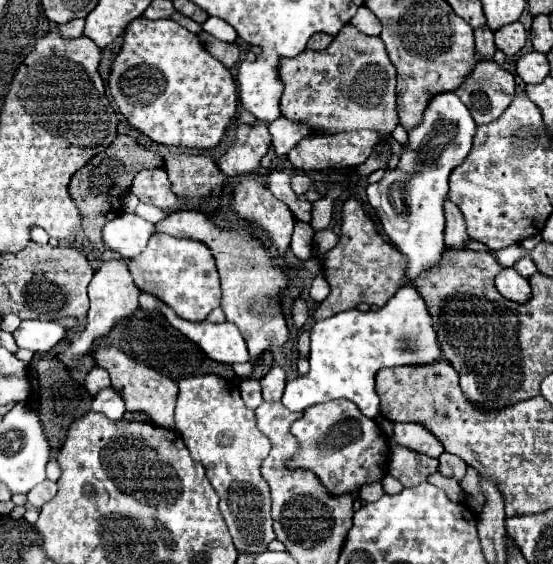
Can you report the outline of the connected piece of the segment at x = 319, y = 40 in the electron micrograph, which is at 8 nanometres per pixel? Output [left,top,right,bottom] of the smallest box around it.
[307,34,331,50]

